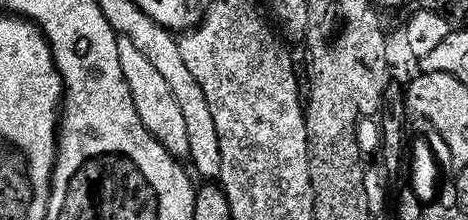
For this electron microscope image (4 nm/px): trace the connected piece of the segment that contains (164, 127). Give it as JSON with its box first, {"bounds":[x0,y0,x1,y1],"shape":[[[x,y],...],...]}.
{"bounds":[118,38,191,161],"shape":[[[118,38],[119,65],[123,65],[123,77],[127,81],[127,89],[131,89],[131,101],[135,101],[135,113],[139,113],[139,121],[147,129],[151,137],[155,137],[163,145],[167,153],[173,155],[178,161],[185,161],[189,158],[191,141],[187,138],[187,125],[183,113],[179,110],[179,103],[167,86],[167,80],[151,66],[151,61],[131,45],[131,41]]]}

